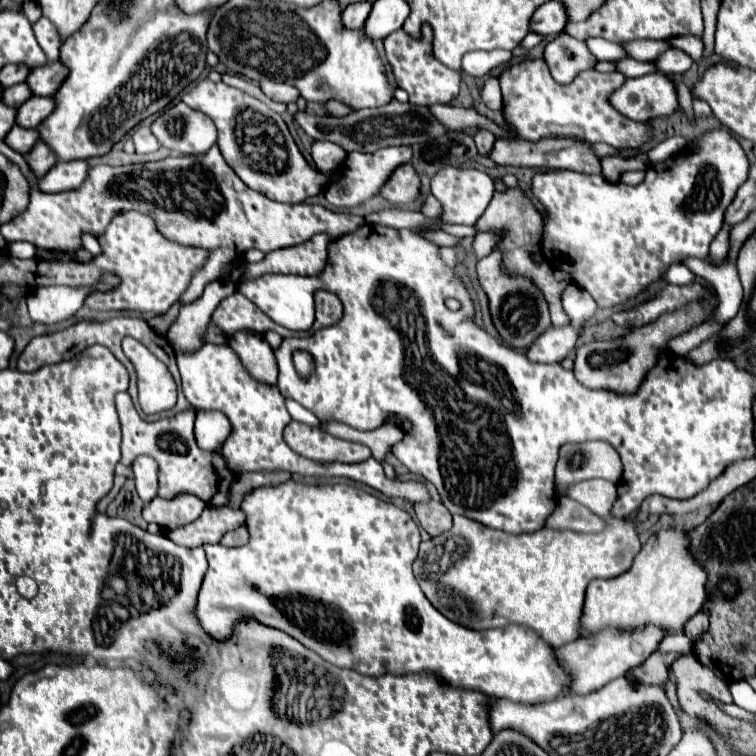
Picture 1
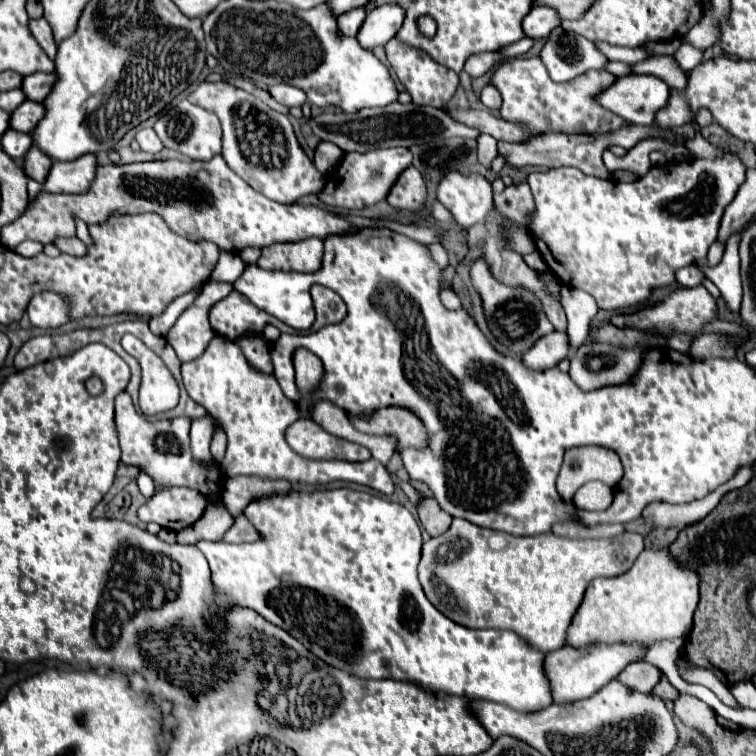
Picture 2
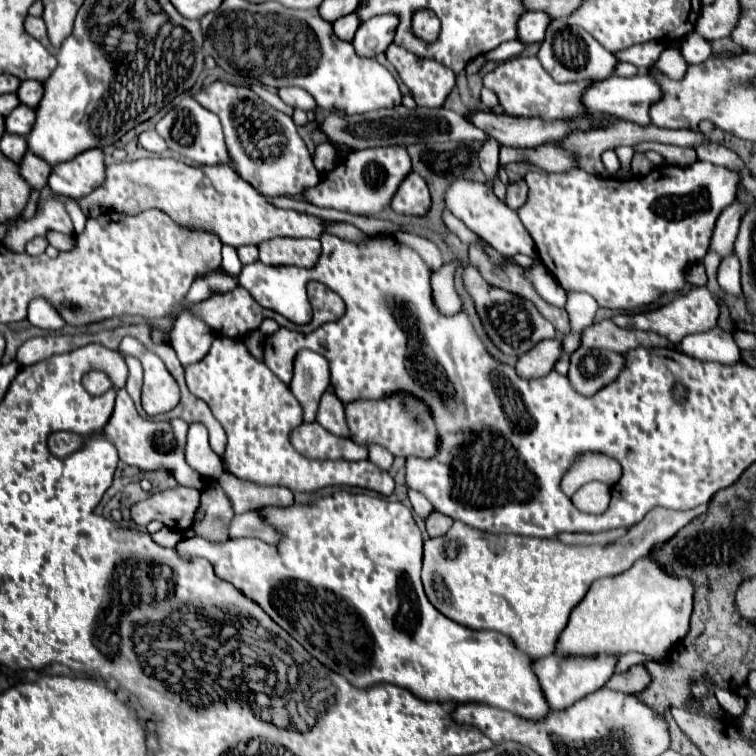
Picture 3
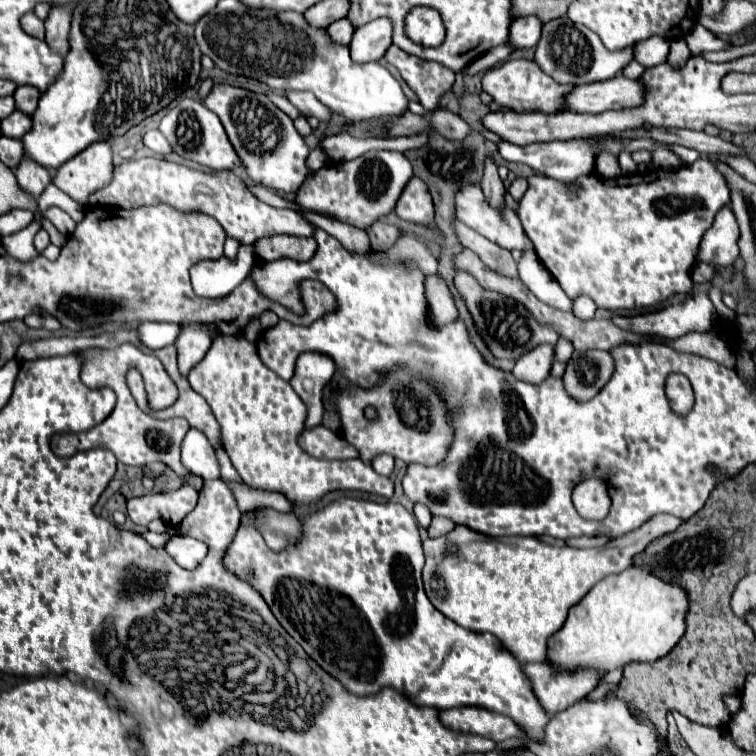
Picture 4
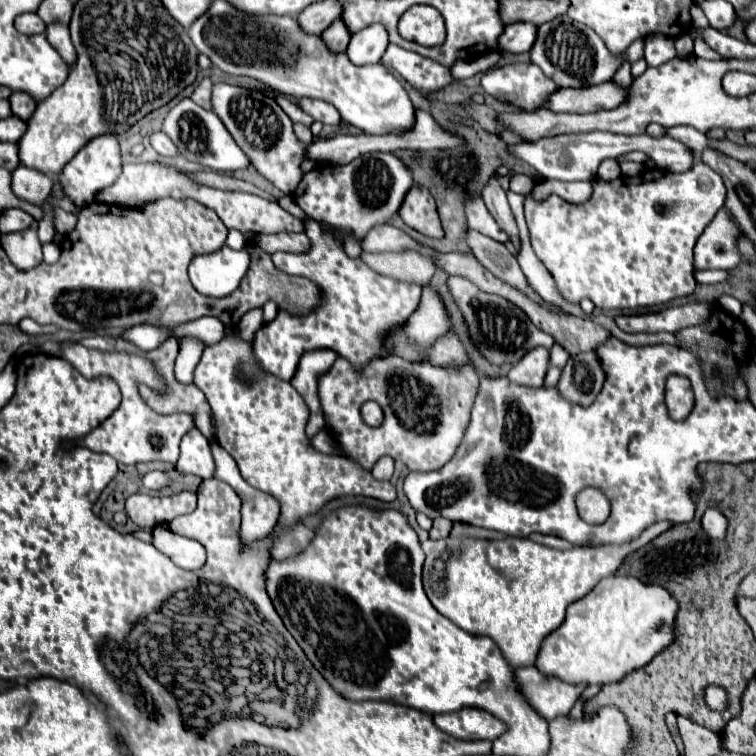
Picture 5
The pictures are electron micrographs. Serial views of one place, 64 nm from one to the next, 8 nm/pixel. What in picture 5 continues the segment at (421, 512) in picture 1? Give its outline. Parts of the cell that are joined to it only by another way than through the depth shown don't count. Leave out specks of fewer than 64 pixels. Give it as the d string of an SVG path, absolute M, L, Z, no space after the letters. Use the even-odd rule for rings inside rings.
M436 518L434 520L434 526L430 530L430 538L438 540L438 538L446 538L452 530L452 520L446 520L446 518Z

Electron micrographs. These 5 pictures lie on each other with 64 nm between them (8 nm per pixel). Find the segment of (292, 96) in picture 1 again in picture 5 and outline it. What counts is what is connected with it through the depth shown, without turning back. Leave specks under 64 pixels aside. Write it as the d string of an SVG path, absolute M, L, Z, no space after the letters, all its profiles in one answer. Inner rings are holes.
M298 98L298 106L306 114L310 114L314 120L320 120L322 124L332 124L332 126L338 126L340 124L340 114L336 112L336 108L332 108L330 104L324 104L322 100Z

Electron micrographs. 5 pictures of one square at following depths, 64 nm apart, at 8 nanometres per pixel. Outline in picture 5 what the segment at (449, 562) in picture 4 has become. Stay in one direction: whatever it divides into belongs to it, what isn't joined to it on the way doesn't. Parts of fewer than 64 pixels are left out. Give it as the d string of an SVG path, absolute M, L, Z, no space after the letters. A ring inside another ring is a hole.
M656 522L648 526L638 538L620 544L620 546L600 546L600 548L580 548L574 546L570 550L556 550L542 546L538 542L532 542L530 538L504 538L504 540L480 540L480 538L442 538L442 540L428 540L426 562L424 562L424 590L432 602L432 606L442 614L448 616L456 626L462 630L476 634L476 636L490 636L502 650L502 654L508 658L508 662L514 668L520 668L524 664L534 664L542 640L554 632L562 622L566 614L566 606L586 596L588 590L594 588L596 582L602 578L614 574L624 558L630 552L636 552L668 528L672 528L672 522ZM444 544L448 544L448 560L444 560Z

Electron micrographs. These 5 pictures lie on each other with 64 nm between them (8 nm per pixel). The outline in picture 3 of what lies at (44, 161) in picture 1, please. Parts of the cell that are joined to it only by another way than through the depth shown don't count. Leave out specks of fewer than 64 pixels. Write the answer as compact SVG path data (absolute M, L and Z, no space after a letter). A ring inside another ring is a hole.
M26 152L26 156L20 162L20 174L32 188L38 188L38 190L42 190L46 186L50 170L52 170L50 164L46 164L40 156L36 156L32 152Z

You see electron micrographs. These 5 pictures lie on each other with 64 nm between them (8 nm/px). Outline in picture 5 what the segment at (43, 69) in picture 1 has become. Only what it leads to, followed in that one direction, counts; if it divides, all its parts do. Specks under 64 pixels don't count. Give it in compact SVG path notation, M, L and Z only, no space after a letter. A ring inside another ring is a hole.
M12 92L10 104L12 104L12 112L22 120L28 120L36 110L36 100L28 92Z

